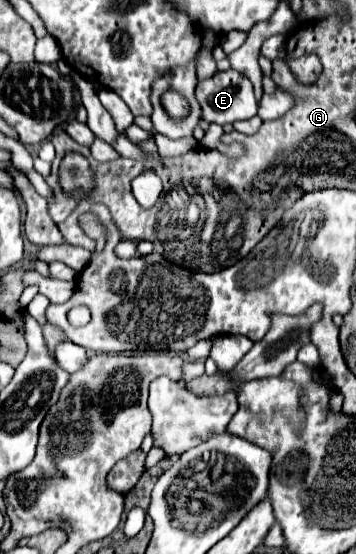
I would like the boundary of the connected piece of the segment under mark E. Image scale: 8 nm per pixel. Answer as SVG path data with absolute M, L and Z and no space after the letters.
M223 70L203 80L195 88L195 98L201 104L201 120L209 124L227 124L247 120L257 114L253 84L237 70Z

